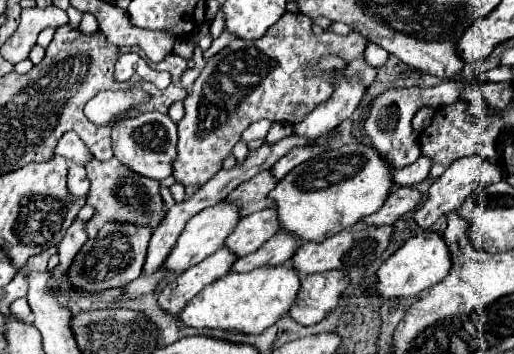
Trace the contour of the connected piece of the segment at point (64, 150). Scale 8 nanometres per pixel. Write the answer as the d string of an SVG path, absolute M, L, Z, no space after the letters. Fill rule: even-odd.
M75 131L65 133L65 135L59 139L59 143L57 143L57 147L55 147L55 153L61 155L61 157L65 157L67 161L79 163L79 165L85 165L85 163L89 161L89 157L91 157L87 145L81 141L81 137L79 137Z

